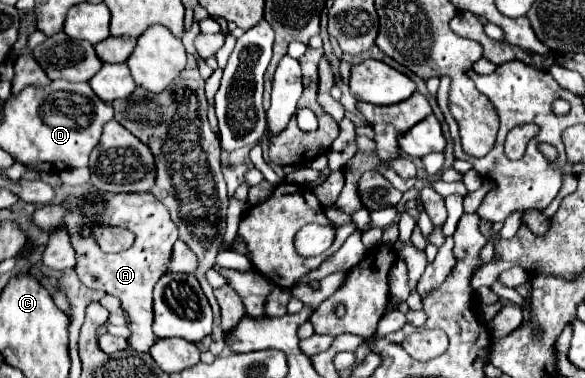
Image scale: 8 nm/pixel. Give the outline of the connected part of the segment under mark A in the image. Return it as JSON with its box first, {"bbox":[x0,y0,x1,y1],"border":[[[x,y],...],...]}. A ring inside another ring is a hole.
{"bbox":[62,194,178,352],"border":[[[112,194],[112,196],[104,196],[100,200],[100,212],[98,214],[92,214],[92,218],[96,220],[94,224],[88,220],[88,216],[84,214],[84,208],[92,204],[88,198],[84,196],[68,196],[64,198],[62,206],[66,208],[66,214],[64,214],[64,222],[66,222],[66,228],[68,228],[68,234],[70,234],[70,240],[72,240],[72,246],[76,250],[76,274],[80,278],[80,282],[88,288],[96,288],[96,290],[104,290],[108,294],[114,294],[120,298],[122,302],[122,310],[124,310],[124,316],[128,320],[128,328],[130,328],[130,336],[128,336],[128,346],[136,352],[148,352],[150,346],[156,342],[156,336],[152,332],[152,290],[156,286],[156,282],[160,280],[160,276],[164,274],[164,268],[166,268],[166,262],[170,258],[170,252],[172,252],[172,246],[174,242],[178,240],[178,228],[176,224],[172,222],[168,210],[152,196],[152,194]],[[100,226],[100,228],[128,228],[134,232],[136,240],[132,244],[132,248],[124,250],[124,252],[118,252],[118,254],[106,254],[100,250],[100,246],[96,244],[96,238],[92,234],[92,230]],[[82,228],[88,228],[90,234],[84,234]]]}

